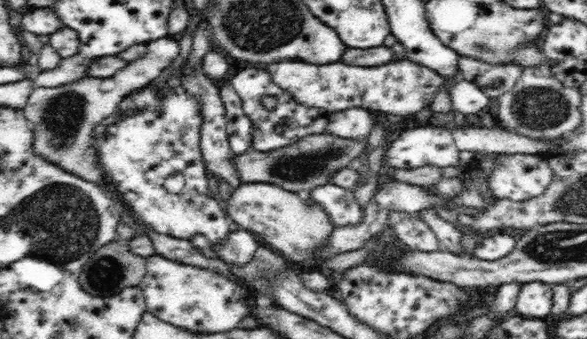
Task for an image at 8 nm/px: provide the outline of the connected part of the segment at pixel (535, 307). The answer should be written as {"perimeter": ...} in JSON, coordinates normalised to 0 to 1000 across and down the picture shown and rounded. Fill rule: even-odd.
{"perimeter":[[[903,829],[888,838],[877,897],[877,926],[903,941],[937,941],[940,909],[942,850],[937,838],[920,829]]]}

